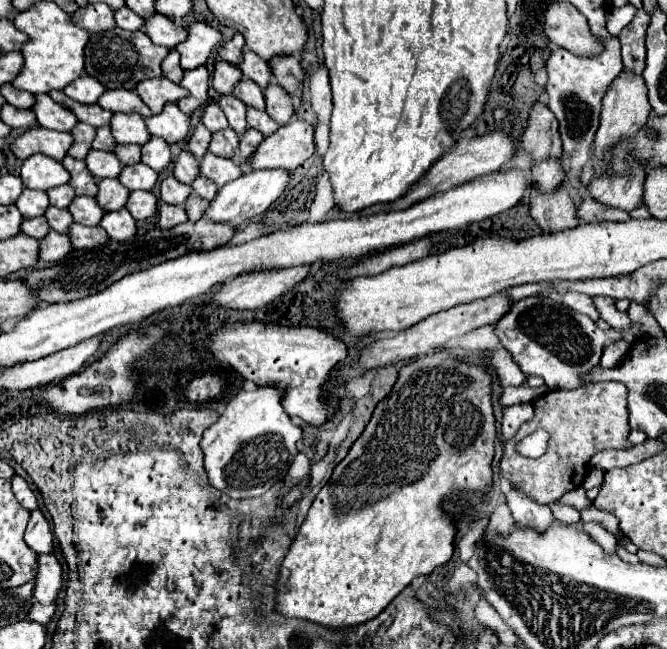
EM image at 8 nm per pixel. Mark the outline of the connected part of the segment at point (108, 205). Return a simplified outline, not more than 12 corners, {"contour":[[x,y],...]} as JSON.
{"contour":[[112,178],[98,180],[96,202],[102,210],[120,210],[128,188]]}

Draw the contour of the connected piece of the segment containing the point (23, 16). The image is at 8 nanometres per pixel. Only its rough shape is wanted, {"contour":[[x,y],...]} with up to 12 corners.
{"contour":[[54,2],[12,22],[28,34],[12,80],[30,94],[82,74],[88,32]]}

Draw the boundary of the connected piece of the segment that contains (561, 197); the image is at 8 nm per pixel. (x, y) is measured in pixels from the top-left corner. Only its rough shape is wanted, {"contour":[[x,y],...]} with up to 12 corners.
{"contour":[[566,184],[556,192],[532,188],[528,206],[544,232],[578,226]]}

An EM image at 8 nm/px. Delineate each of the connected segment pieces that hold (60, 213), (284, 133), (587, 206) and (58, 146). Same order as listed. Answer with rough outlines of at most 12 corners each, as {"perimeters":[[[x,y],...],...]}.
{"perimeters":[[[48,206],[50,228],[66,234],[72,224],[68,210]],[[280,126],[250,156],[252,170],[302,166],[314,154],[314,128]],[[588,196],[578,216],[584,222],[626,222],[628,212]],[[42,126],[24,130],[10,144],[20,160],[36,152],[62,160],[72,136]]]}

